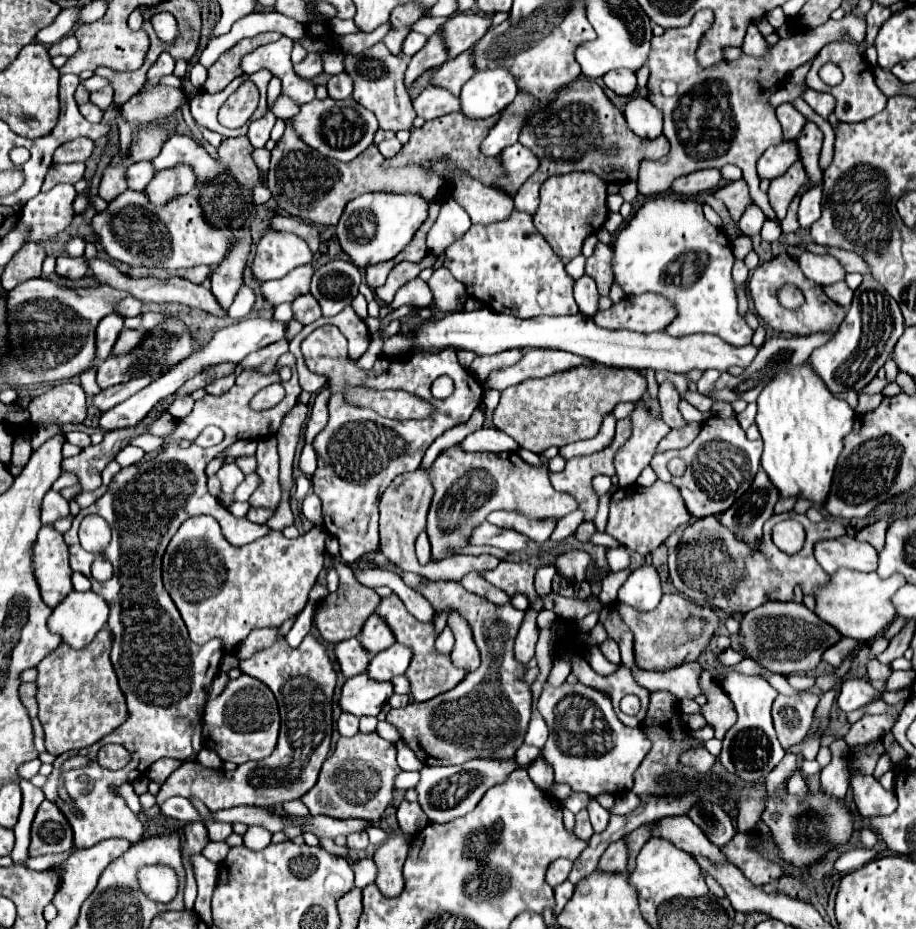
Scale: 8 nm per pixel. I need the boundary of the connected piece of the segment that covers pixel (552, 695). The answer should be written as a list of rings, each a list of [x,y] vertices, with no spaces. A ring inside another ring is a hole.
[[[565,682],[561,688],[545,684],[537,710],[549,728],[541,756],[553,766],[557,784],[569,784],[573,792],[585,792],[589,796],[631,790],[633,774],[651,750],[651,742],[641,728],[627,728],[615,718],[607,696],[581,682],[575,686]]]

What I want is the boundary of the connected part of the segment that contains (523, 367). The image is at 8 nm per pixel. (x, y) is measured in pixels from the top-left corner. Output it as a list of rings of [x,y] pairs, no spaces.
[[[527,350],[517,364],[509,368],[493,370],[483,384],[501,392],[527,378],[543,378],[585,362],[587,362],[585,358],[561,350]]]

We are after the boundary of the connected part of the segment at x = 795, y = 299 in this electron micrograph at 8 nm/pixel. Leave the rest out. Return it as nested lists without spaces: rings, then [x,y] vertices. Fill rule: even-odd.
[[[783,286],[781,292],[779,292],[779,302],[785,306],[785,308],[799,308],[803,304],[803,294],[795,288],[795,286]]]

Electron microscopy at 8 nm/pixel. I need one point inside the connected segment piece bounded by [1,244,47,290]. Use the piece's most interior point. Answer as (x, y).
(26, 264)

